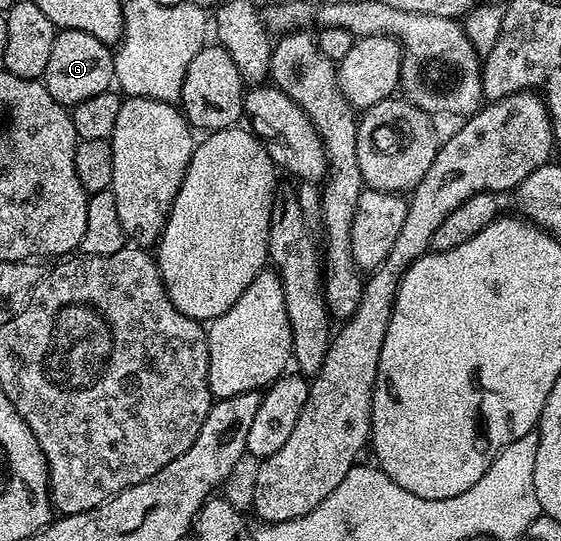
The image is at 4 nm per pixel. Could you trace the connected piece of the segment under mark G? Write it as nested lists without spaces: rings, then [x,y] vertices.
[[[60,31],[55,36],[51,60],[47,60],[47,68],[43,75],[47,92],[51,92],[51,96],[55,96],[55,100],[66,108],[78,106],[83,100],[91,100],[91,96],[99,96],[99,92],[114,85],[113,55],[114,51],[110,47],[95,40],[95,36],[87,32]]]

